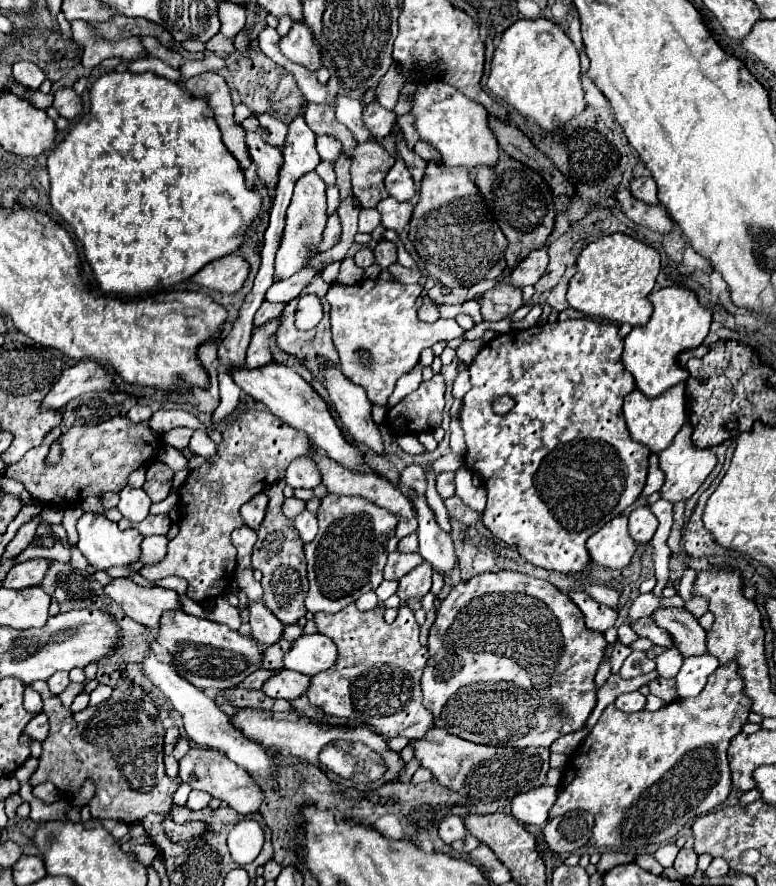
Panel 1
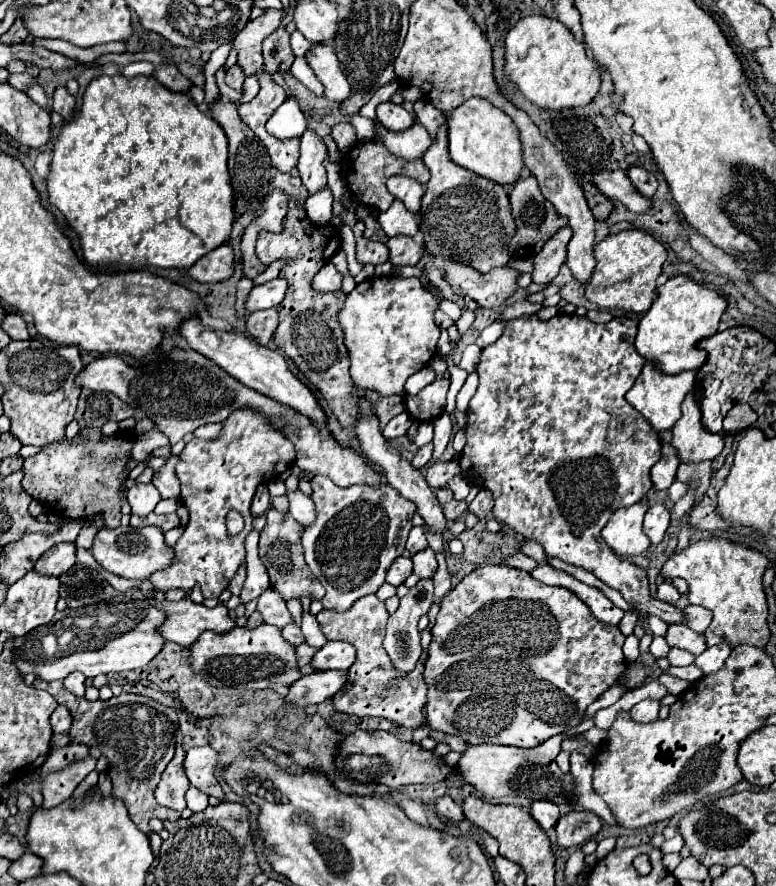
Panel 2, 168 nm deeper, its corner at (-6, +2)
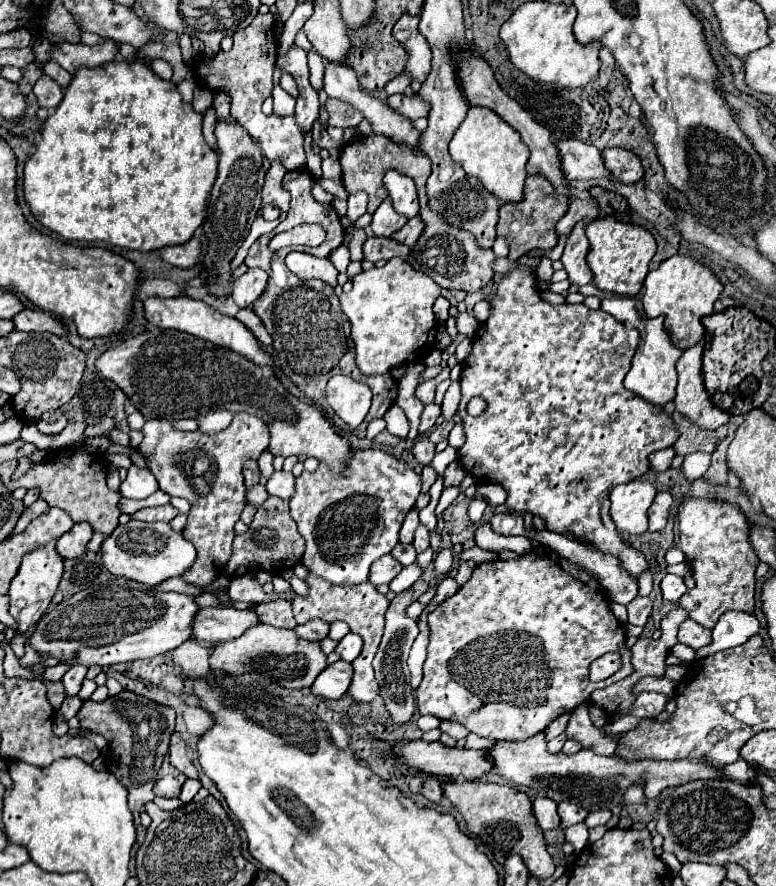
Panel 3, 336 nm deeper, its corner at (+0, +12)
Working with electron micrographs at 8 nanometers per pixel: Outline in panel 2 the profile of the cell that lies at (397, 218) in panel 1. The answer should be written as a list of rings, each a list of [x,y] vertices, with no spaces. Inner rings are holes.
[[[394,200],[386,212],[380,212],[378,222],[388,236],[414,236],[418,232],[416,214],[412,214],[400,200]]]

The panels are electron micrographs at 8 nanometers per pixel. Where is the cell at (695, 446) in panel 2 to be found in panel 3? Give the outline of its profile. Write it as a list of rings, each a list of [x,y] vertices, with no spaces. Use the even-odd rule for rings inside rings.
[[[704,340],[686,348],[684,354],[676,362],[678,370],[678,388],[676,388],[676,410],[696,422],[700,428],[716,430],[728,424],[730,414],[722,412],[718,406],[712,404],[704,380],[702,380],[702,350]]]

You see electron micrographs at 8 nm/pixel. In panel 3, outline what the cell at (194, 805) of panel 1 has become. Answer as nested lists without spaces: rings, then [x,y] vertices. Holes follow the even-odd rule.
[[[186,780],[178,798],[180,798],[182,802],[190,802],[190,800],[196,796],[196,792],[198,792],[200,788],[202,788],[202,784],[200,784],[198,780]]]

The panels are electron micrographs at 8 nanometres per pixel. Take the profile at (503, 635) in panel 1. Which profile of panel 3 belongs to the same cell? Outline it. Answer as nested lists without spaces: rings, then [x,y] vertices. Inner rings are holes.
[[[540,546],[534,548],[528,554],[522,554],[516,560],[504,562],[504,560],[494,560],[494,562],[482,562],[474,568],[470,580],[450,598],[446,598],[442,604],[438,604],[438,608],[434,612],[428,614],[428,628],[430,628],[430,644],[428,644],[428,658],[424,662],[424,678],[422,684],[416,690],[416,700],[418,700],[418,712],[420,714],[430,714],[436,716],[438,720],[452,720],[452,722],[460,722],[462,726],[466,726],[470,732],[478,734],[478,736],[490,736],[496,740],[526,740],[538,732],[544,732],[548,728],[548,724],[552,720],[556,720],[558,716],[572,712],[576,706],[584,704],[590,694],[596,688],[606,688],[626,676],[632,674],[632,664],[630,664],[630,656],[632,652],[624,646],[626,642],[626,628],[616,620],[616,616],[610,612],[610,604],[608,604],[608,596],[604,592],[604,588],[600,586],[600,582],[594,578],[594,574],[590,574],[588,570],[580,568],[578,564],[558,556],[554,550]],[[606,652],[618,652],[622,656],[622,668],[610,676],[604,682],[590,682],[588,680],[588,668],[590,664],[600,658]]]

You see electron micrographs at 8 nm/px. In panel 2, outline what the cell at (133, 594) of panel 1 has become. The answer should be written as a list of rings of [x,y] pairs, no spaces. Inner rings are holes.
[[[188,596],[182,600],[162,600],[156,602],[158,610],[164,610],[168,614],[168,622],[160,626],[160,634],[164,634],[166,640],[172,640],[180,646],[190,646],[200,632],[214,630],[214,632],[228,632],[234,628],[234,620],[228,616],[226,606],[214,606],[206,608],[204,604],[192,602]]]

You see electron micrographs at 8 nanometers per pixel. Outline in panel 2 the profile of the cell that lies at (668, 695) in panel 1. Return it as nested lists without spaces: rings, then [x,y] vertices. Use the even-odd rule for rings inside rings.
[[[660,674],[658,682],[660,682],[660,684],[668,690],[668,694],[672,694],[672,696],[682,696],[682,694],[690,688],[690,682],[680,680],[680,678],[674,678],[674,676],[670,676],[670,674]]]

